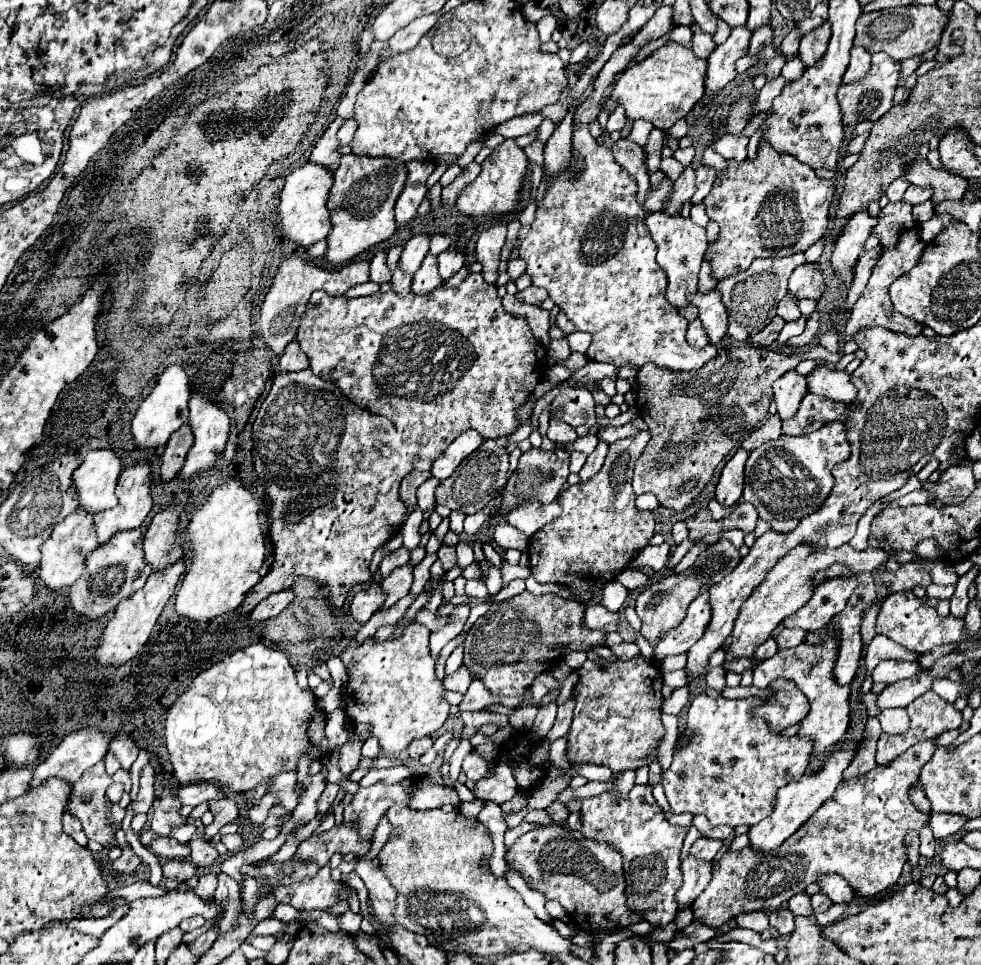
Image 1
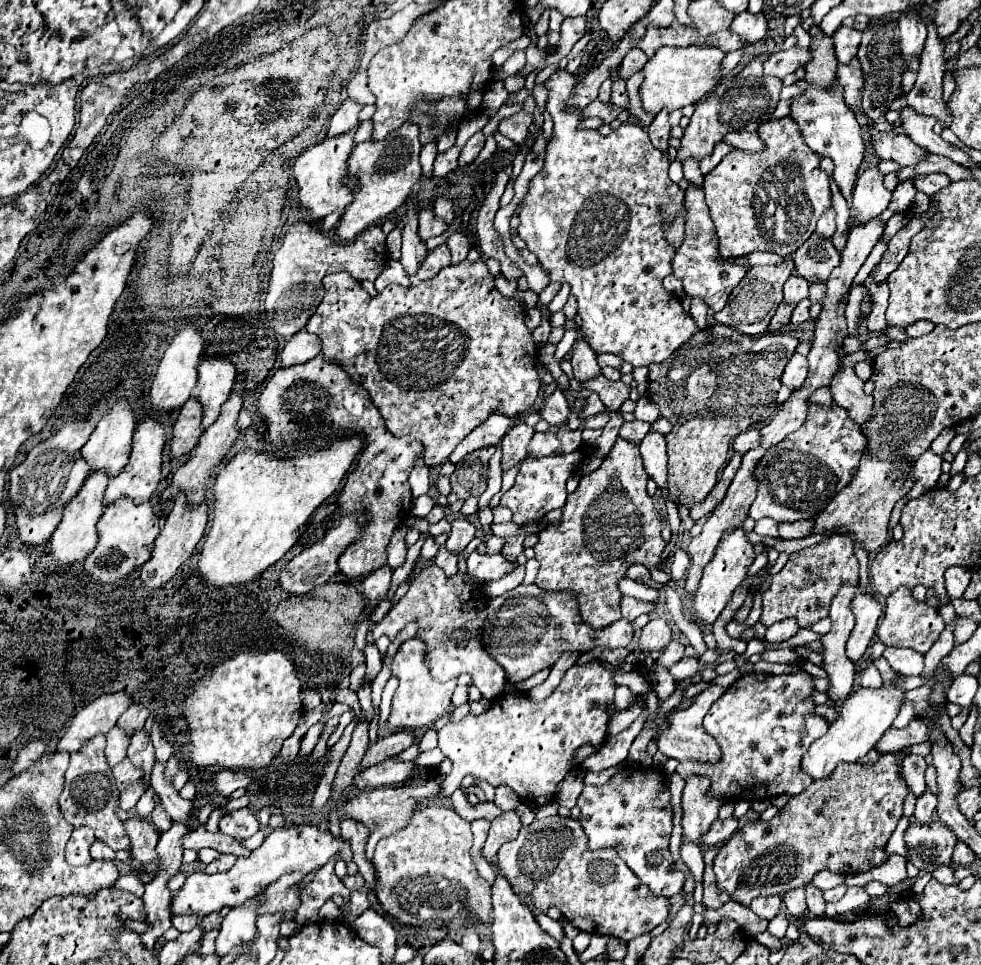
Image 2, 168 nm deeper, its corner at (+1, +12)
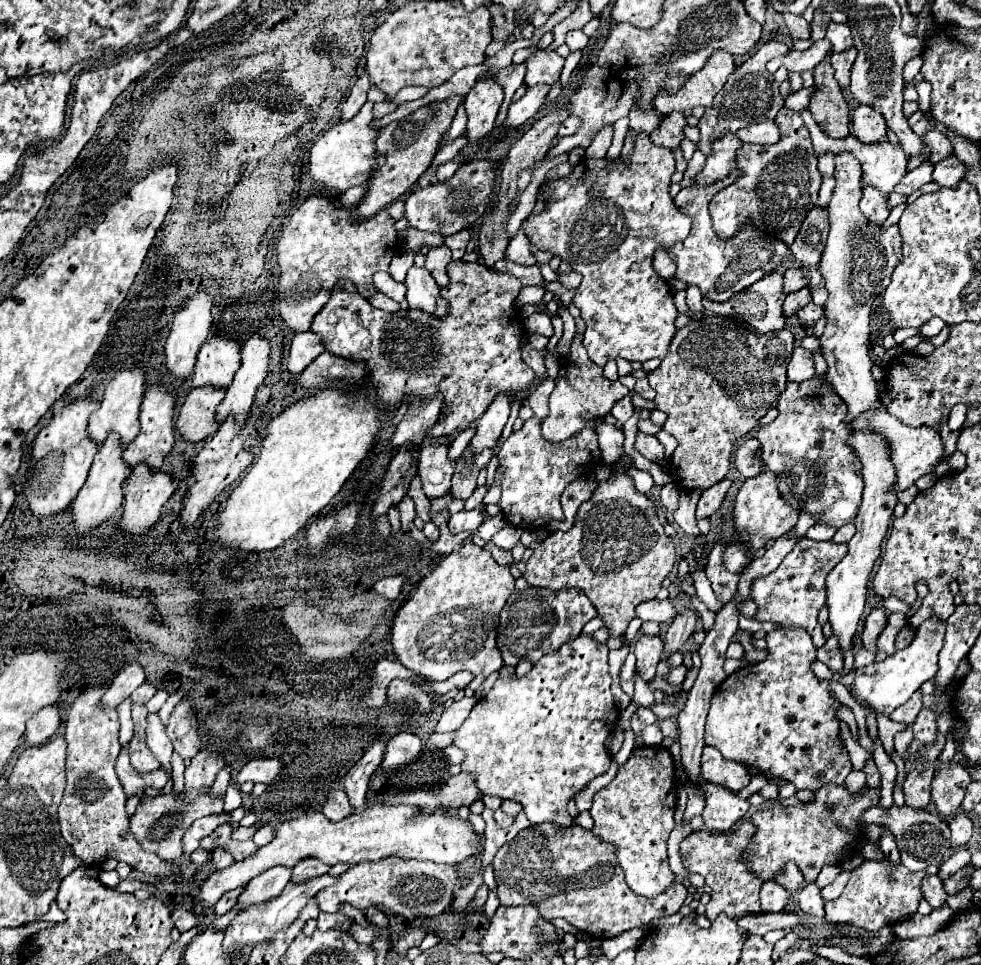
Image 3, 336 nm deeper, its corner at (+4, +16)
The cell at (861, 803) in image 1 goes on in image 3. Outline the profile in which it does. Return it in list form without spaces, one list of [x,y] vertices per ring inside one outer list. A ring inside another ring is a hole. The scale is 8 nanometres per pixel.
[[[829,784],[821,790],[815,792],[815,802],[807,804],[805,808],[793,808],[793,806],[781,806],[781,804],[771,804],[775,806],[773,810],[757,810],[751,820],[753,824],[757,824],[757,836],[753,836],[753,840],[749,842],[749,848],[745,850],[745,860],[749,860],[751,870],[761,876],[763,882],[773,880],[773,876],[777,876],[777,872],[781,870],[781,864],[785,864],[785,860],[795,860],[795,864],[799,866],[801,874],[805,876],[807,882],[815,882],[821,868],[825,864],[837,864],[839,860],[843,862],[843,858],[855,848],[859,832],[865,828],[861,824],[857,824],[857,818],[861,816],[861,812],[865,808],[871,808],[873,804],[879,802],[879,788],[867,788],[867,792],[857,792],[857,794],[849,794],[845,790],[845,786],[837,786],[837,784]],[[827,804],[833,806],[833,810],[827,810]],[[837,824],[843,824],[849,828],[849,832],[843,832],[837,828]]]

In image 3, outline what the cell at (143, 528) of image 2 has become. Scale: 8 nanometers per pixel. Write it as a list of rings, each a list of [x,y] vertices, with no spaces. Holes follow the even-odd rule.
[[[137,464],[125,482],[125,500],[123,500],[123,514],[119,528],[129,534],[145,534],[159,518],[159,512],[163,504],[171,498],[171,494],[177,490],[177,482],[173,482],[171,474],[165,474],[161,470],[151,470],[147,464]]]

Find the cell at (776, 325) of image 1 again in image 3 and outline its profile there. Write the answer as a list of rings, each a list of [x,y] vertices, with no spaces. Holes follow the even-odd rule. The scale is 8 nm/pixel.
[[[801,288],[799,292],[793,292],[785,298],[785,304],[783,304],[783,312],[785,316],[791,316],[795,314],[799,308],[807,306],[811,302],[811,290],[809,288]]]

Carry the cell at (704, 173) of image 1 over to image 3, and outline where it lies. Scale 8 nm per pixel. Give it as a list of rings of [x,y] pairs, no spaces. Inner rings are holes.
[[[735,134],[723,136],[713,144],[713,156],[707,158],[705,168],[697,174],[695,182],[699,184],[713,184],[729,176],[729,172],[737,166],[737,150],[741,148],[741,140]]]

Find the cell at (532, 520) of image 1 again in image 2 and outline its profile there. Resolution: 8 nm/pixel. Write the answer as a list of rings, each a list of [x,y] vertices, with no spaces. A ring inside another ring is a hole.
[[[580,448],[570,454],[560,454],[560,456],[550,456],[550,458],[532,458],[526,456],[520,464],[520,472],[516,476],[514,486],[502,494],[500,504],[512,510],[512,522],[514,524],[524,524],[530,520],[540,520],[544,518],[550,510],[562,508],[566,502],[566,480],[578,466],[578,462],[586,456],[586,450]]]

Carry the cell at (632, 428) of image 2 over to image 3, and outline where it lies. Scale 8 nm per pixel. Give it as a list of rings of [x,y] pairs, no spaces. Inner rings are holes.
[[[639,432],[639,434],[637,434],[635,448],[637,448],[645,458],[649,458],[651,462],[663,462],[663,458],[665,458],[665,450],[663,450],[663,446],[659,444],[659,440],[657,440],[655,436],[649,436],[649,434]]]

